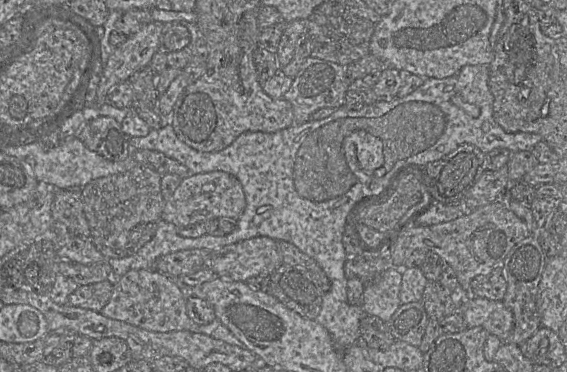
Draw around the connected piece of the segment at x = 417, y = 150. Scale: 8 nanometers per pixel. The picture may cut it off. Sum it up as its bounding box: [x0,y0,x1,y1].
[106,65,542,353]

